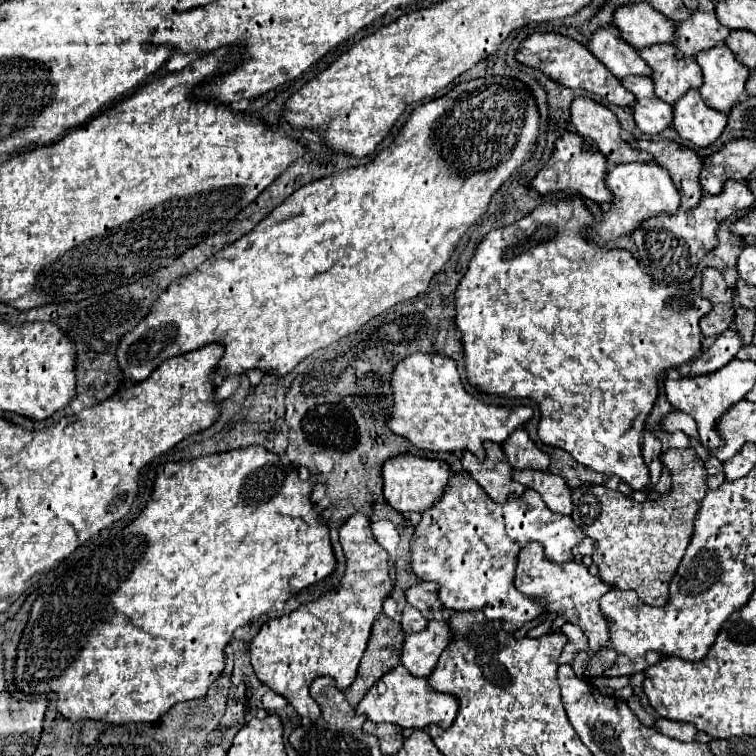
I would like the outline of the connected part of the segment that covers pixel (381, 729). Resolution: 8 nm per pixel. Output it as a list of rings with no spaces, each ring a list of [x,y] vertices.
[[[365,721],[363,731],[369,735],[375,735],[379,739],[379,747],[381,747],[383,755],[395,755],[403,745],[403,735],[401,735],[403,729],[397,725],[391,725],[391,723],[379,725],[379,723]]]

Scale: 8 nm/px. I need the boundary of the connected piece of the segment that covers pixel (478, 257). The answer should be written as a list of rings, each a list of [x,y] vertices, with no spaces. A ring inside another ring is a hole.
[[[567,197],[557,203],[541,203],[537,205],[529,215],[523,219],[493,229],[485,235],[485,239],[475,247],[475,255],[469,261],[469,267],[463,275],[463,279],[457,285],[455,291],[455,325],[461,331],[463,341],[463,353],[465,353],[465,371],[467,381],[471,387],[475,387],[481,393],[497,395],[505,399],[533,399],[539,405],[541,419],[537,435],[545,445],[559,447],[567,451],[577,463],[591,467],[603,475],[617,475],[621,481],[631,485],[633,489],[645,489],[649,485],[649,469],[641,455],[641,439],[643,439],[643,425],[645,417],[651,413],[653,403],[657,399],[657,387],[663,375],[671,371],[671,367],[679,367],[693,359],[701,351],[701,331],[699,331],[699,319],[711,311],[711,301],[703,299],[699,293],[699,279],[691,279],[681,285],[665,287],[659,285],[647,275],[637,259],[623,249],[599,249],[589,245],[581,229],[593,221],[593,215],[587,211],[583,201],[579,197]]]

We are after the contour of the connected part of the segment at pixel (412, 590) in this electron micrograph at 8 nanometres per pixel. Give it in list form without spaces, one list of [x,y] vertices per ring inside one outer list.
[[[417,583],[405,591],[405,601],[421,611],[425,619],[433,619],[435,611],[441,609],[437,599],[437,585],[435,583]]]

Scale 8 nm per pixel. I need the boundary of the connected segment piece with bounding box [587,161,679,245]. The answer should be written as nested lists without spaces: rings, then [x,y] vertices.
[[[649,161],[649,163],[621,163],[621,165],[611,165],[607,169],[607,175],[605,175],[605,185],[611,189],[613,193],[613,199],[611,199],[611,205],[609,205],[609,211],[603,211],[603,221],[599,221],[595,227],[591,227],[587,231],[589,235],[589,241],[597,243],[597,245],[605,245],[607,241],[613,241],[621,235],[631,235],[635,227],[641,225],[641,221],[653,217],[653,215],[659,215],[661,211],[665,213],[677,213],[679,211],[679,193],[667,173],[667,169],[663,169],[661,165]]]

